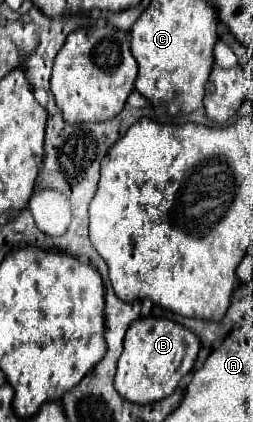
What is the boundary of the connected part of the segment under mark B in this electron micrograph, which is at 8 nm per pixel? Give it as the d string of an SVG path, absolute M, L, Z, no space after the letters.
M143 317L131 323L125 335L125 349L117 365L115 389L131 403L153 403L175 391L181 377L187 375L199 353L199 337L187 327L165 317Z

